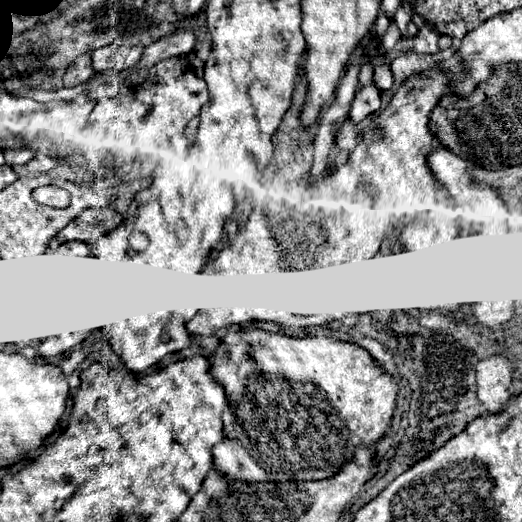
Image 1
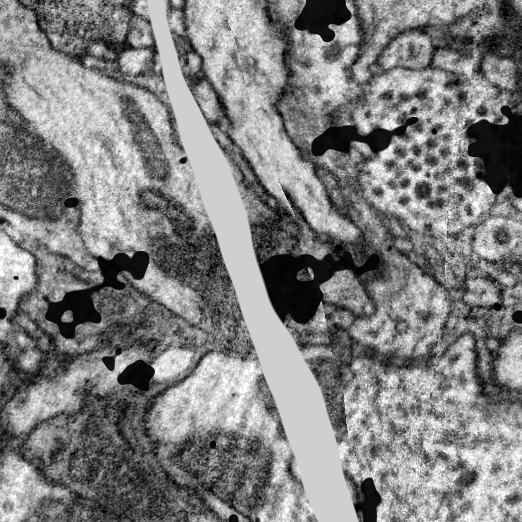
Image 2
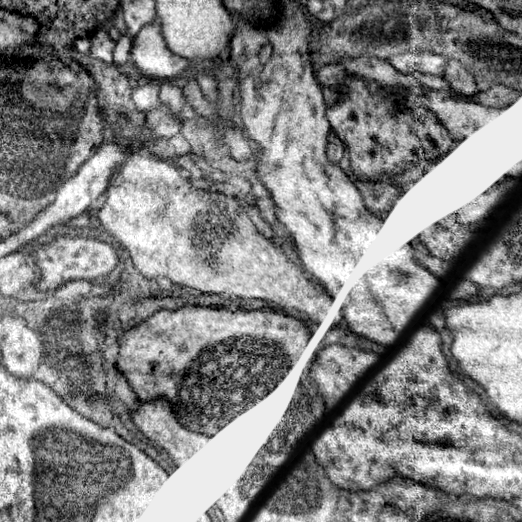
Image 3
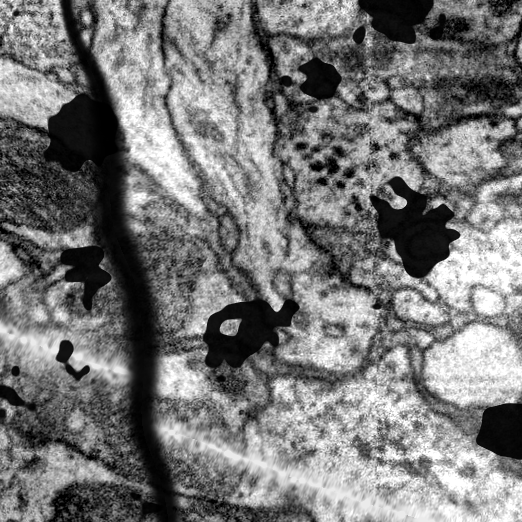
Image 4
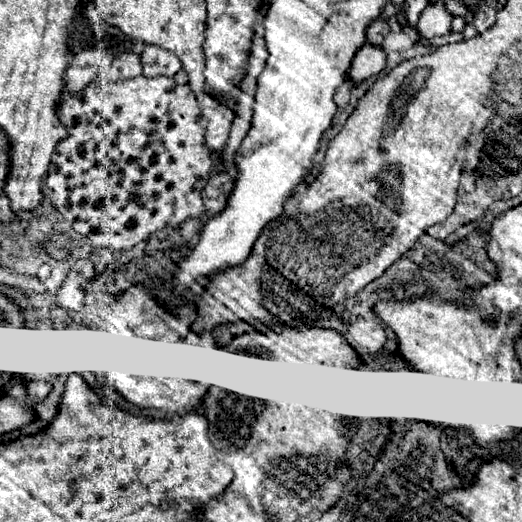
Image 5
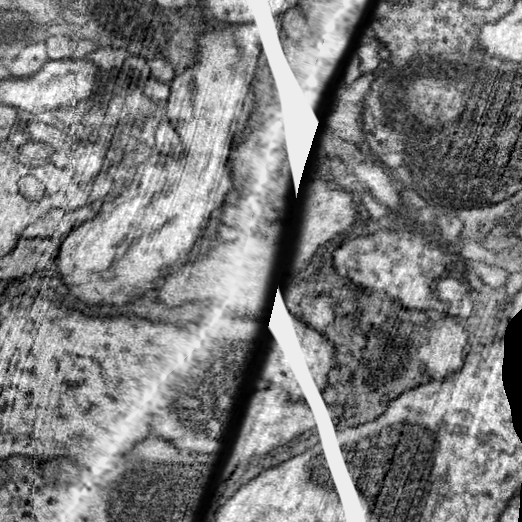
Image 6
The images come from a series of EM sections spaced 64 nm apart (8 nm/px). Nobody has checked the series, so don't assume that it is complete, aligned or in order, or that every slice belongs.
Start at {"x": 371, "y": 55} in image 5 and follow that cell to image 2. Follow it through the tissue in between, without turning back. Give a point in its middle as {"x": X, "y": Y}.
{"x": 210, "y": 107}

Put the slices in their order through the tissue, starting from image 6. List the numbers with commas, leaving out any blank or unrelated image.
6, 3, 1, 4, 2, 5

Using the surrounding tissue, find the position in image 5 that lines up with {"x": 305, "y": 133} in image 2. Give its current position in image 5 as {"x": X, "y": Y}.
{"x": 252, "y": 137}

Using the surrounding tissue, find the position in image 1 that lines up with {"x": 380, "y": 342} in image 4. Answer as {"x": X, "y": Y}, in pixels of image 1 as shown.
{"x": 103, "y": 355}

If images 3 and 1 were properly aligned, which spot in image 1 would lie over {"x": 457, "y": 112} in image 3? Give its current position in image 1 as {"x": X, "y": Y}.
{"x": 79, "y": 108}

